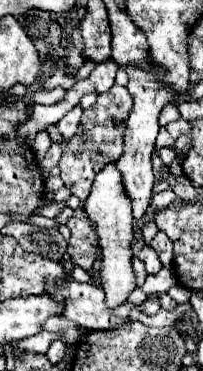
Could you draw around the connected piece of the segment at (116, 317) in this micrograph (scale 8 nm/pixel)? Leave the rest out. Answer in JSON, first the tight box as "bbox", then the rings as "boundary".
{"bbox":[44,274,160,330],"boundary":[[[66,274],[66,278],[62,278],[62,282],[54,282],[54,286],[50,286],[50,290],[44,290],[44,292],[50,294],[52,298],[58,298],[58,302],[62,302],[62,318],[72,320],[72,322],[76,322],[80,326],[86,326],[88,330],[112,330],[112,328],[118,328],[118,326],[122,326],[126,322],[126,318],[128,318],[132,308],[140,310],[140,312],[146,312],[146,314],[156,314],[160,310],[158,300],[148,300],[142,306],[134,306],[134,304],[126,302],[126,304],[120,304],[114,310],[108,310],[108,306],[104,302],[104,292],[98,286],[76,282],[72,278],[72,274]]]}

